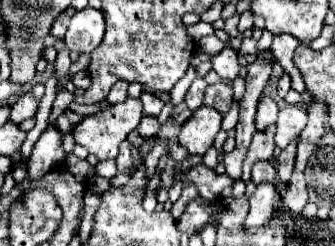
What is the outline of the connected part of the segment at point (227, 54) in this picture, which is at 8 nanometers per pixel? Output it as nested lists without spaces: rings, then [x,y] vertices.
[[[224,48],[218,56],[212,58],[212,66],[214,66],[214,70],[218,72],[220,78],[234,80],[238,76],[238,72],[240,72],[240,64],[238,64],[238,58],[236,58],[236,50]]]

